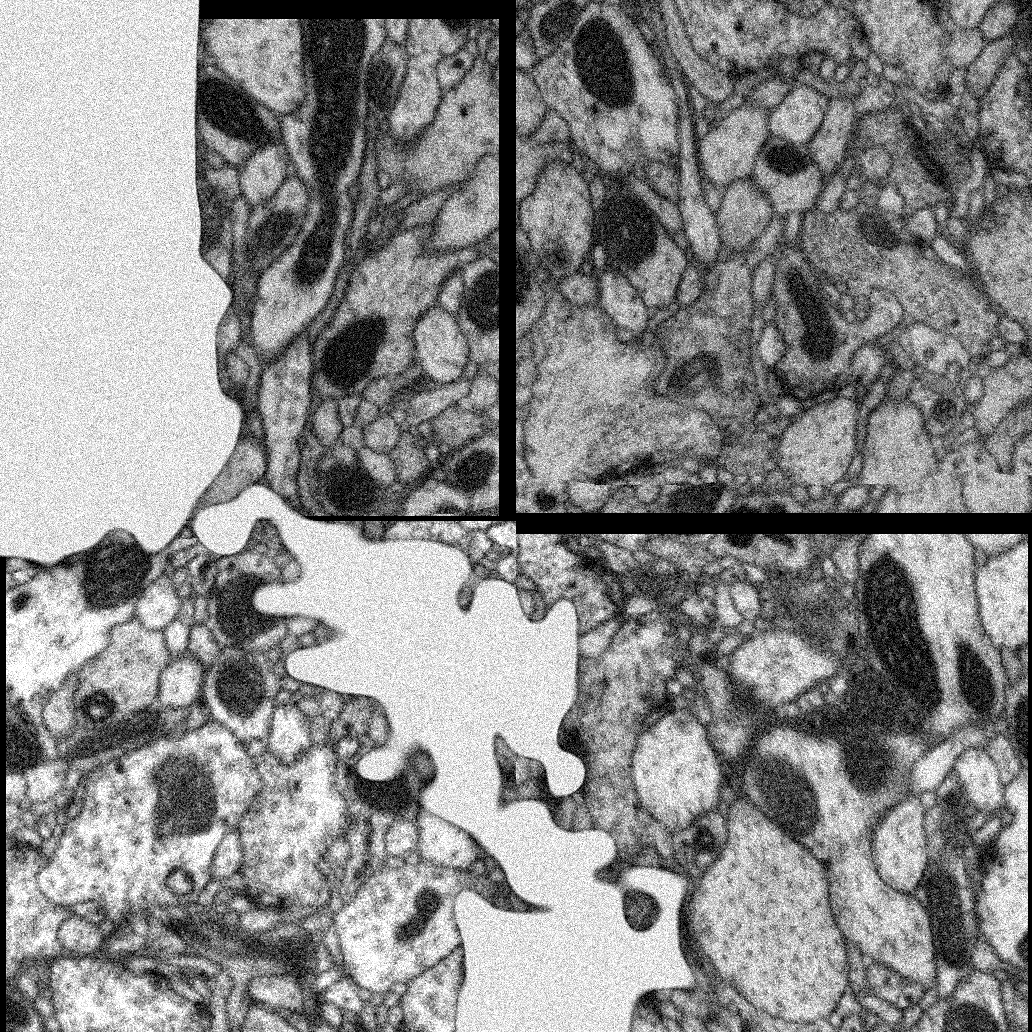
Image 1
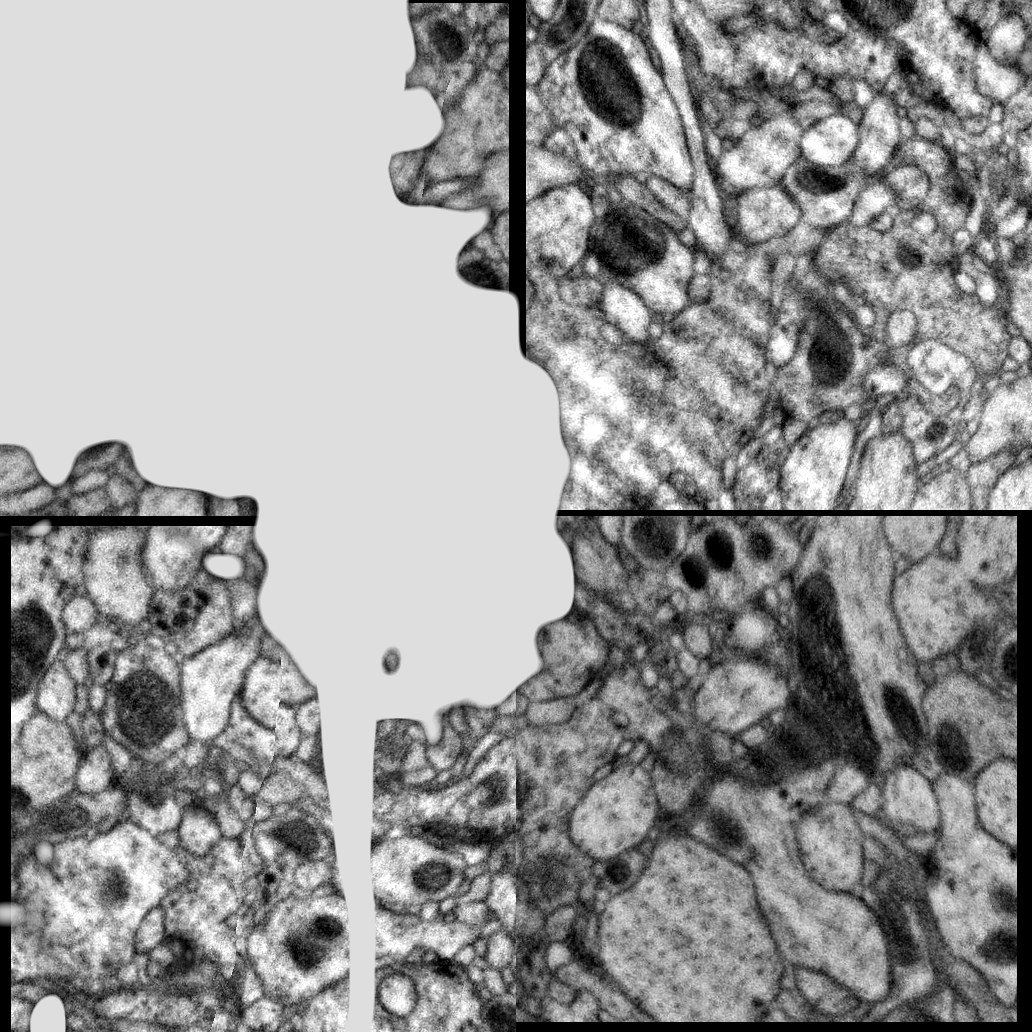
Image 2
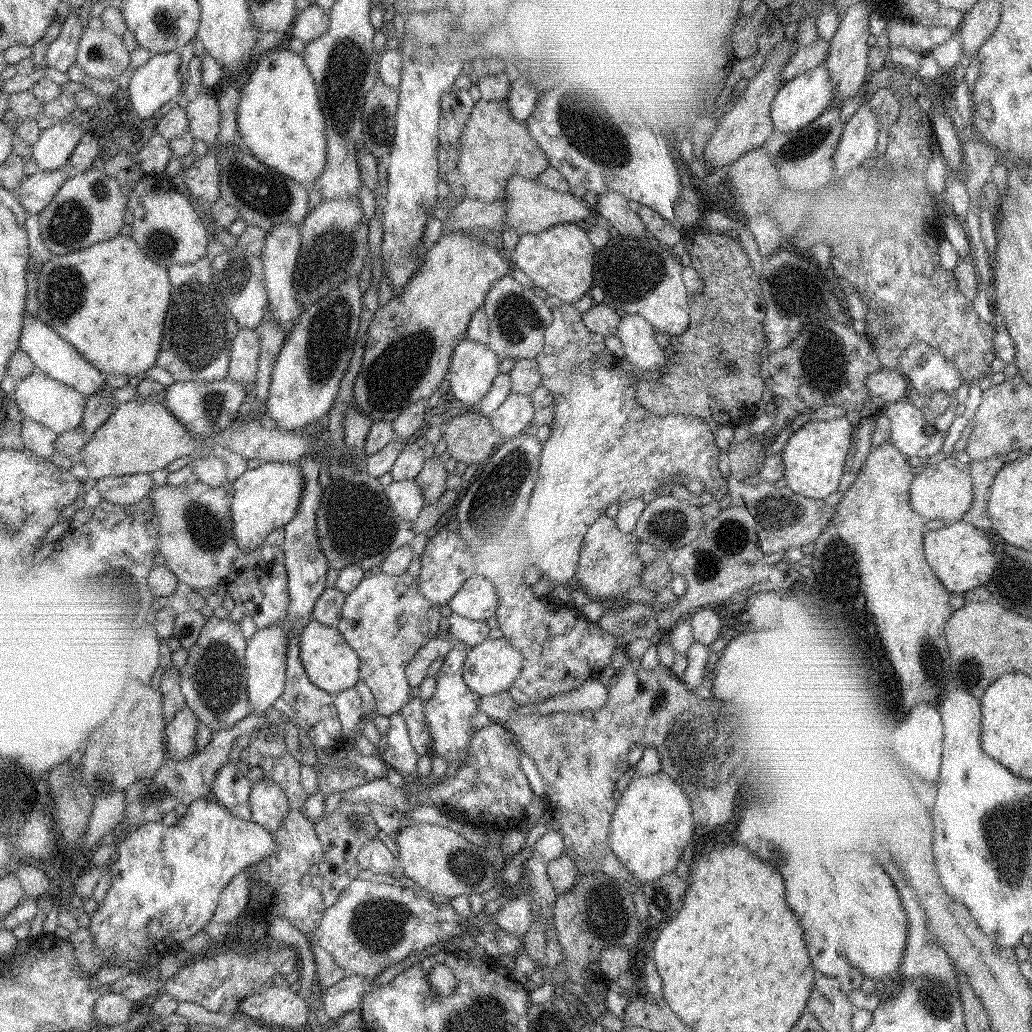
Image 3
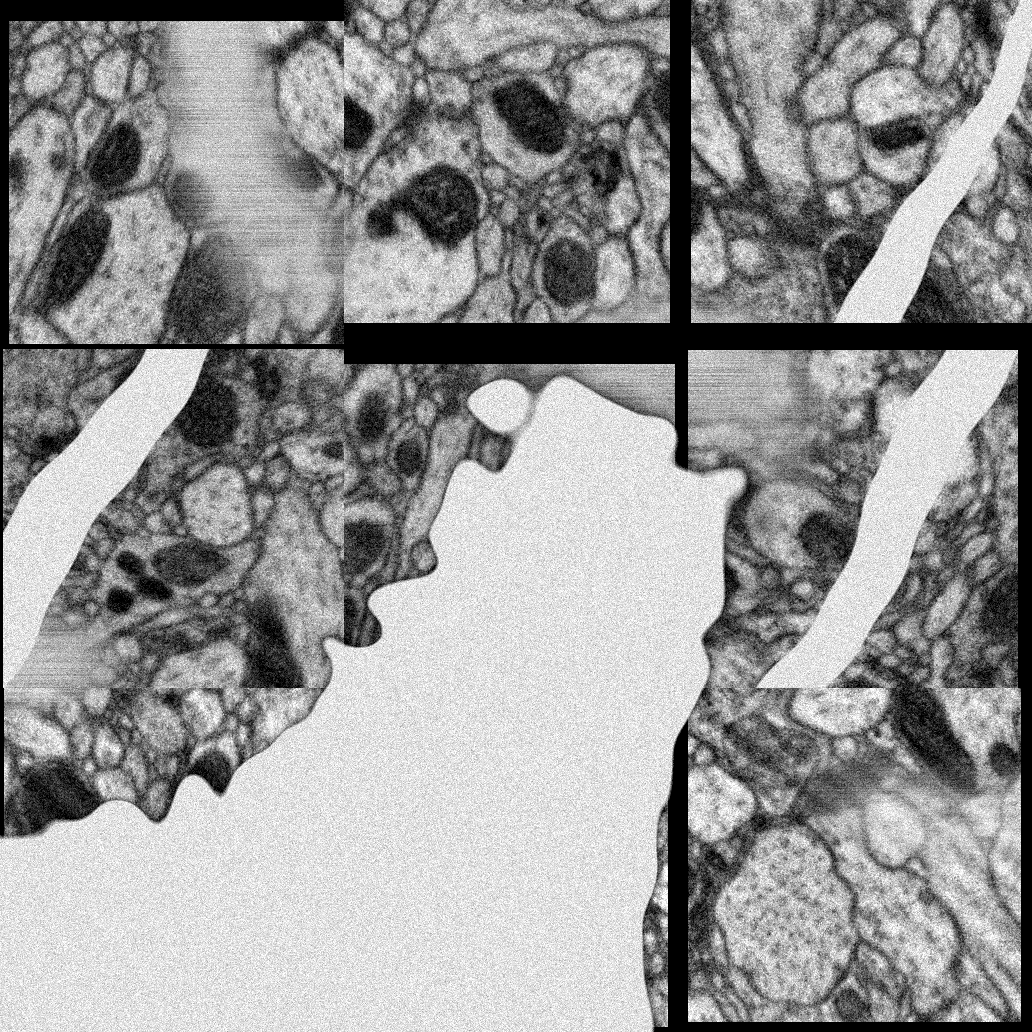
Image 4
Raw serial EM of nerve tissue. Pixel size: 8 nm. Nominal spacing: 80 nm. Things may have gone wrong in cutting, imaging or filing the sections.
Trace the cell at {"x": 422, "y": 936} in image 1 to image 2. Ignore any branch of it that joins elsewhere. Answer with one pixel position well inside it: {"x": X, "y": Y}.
{"x": 303, "y": 947}

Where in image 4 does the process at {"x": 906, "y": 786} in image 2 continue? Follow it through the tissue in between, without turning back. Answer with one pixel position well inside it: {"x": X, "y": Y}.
{"x": 981, "y": 808}

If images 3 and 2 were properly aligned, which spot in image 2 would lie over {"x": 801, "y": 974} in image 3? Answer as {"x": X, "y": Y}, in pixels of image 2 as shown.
{"x": 771, "y": 965}

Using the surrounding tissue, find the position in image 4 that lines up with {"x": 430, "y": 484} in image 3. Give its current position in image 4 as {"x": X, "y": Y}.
{"x": 134, "y": 779}

